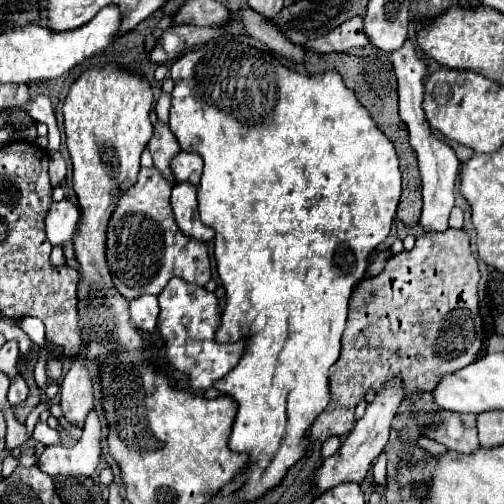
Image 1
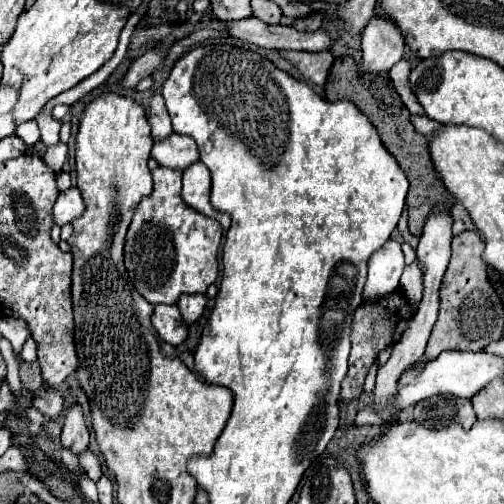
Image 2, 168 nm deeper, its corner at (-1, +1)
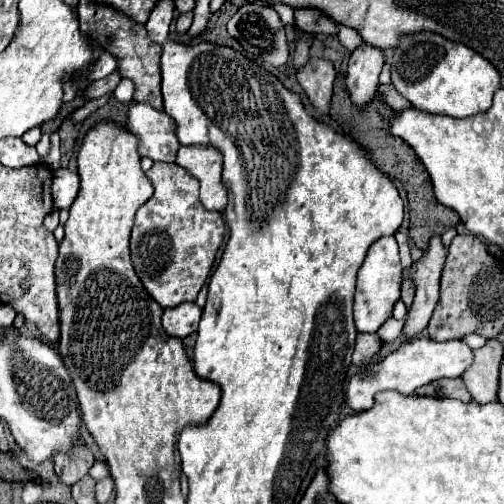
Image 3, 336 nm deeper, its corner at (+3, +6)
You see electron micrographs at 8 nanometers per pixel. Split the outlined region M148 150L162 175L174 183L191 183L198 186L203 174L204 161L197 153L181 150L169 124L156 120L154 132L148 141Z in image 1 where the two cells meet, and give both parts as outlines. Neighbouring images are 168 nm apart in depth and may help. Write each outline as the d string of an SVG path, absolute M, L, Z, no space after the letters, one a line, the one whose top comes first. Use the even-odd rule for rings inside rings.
M156 120L154 124L154 132L148 141L148 150L157 166L158 171L162 171L162 175L174 182L173 173L170 170L170 160L181 150L179 142L175 139L169 124Z
M178 150L170 160L170 170L174 183L191 183L198 186L203 174L204 161L197 153Z

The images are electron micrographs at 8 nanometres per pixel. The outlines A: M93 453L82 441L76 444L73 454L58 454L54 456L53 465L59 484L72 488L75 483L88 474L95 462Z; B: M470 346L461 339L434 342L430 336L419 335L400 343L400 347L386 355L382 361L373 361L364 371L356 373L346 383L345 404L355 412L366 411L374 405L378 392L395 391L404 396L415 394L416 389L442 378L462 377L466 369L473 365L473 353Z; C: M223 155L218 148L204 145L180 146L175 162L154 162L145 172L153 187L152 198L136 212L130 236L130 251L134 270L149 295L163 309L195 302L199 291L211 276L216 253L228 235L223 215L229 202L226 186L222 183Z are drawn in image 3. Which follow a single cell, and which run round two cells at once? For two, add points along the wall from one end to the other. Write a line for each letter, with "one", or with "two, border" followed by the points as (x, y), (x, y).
A: one
B: one
C: two, border (175, 162), (197, 180), (200, 186), (198, 190), (200, 202), (211, 211), (222, 212)

